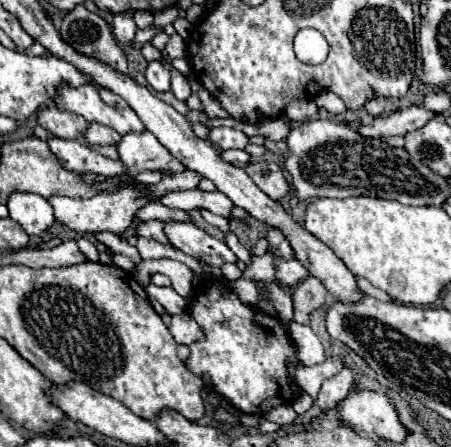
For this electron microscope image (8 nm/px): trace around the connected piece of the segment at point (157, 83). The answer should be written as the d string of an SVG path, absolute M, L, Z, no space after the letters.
M150 62L146 72L144 72L148 84L156 90L156 92L166 92L170 90L170 70L160 64L160 62Z

